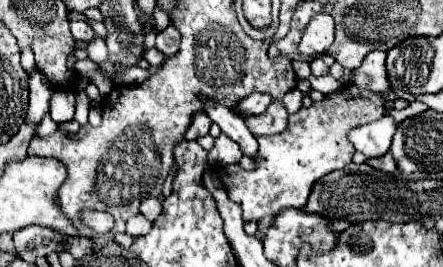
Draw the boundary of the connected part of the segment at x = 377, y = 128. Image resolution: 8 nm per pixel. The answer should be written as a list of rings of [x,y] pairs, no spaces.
[[[383,115],[377,121],[353,127],[349,131],[349,141],[353,143],[355,151],[361,151],[367,159],[381,157],[389,151],[395,129],[397,129],[397,125],[395,125],[393,117]]]

